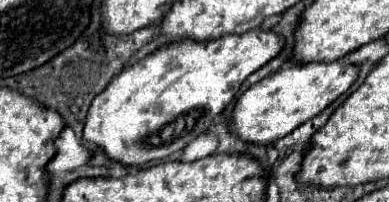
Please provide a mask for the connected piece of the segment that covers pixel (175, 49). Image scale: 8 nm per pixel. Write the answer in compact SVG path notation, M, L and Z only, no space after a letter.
M250 30L212 42L190 40L158 48L116 74L94 98L84 122L84 140L102 148L110 160L128 166L166 158L204 134L242 82L272 60L282 44L270 30Z

